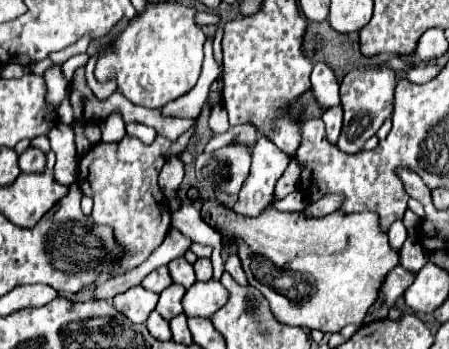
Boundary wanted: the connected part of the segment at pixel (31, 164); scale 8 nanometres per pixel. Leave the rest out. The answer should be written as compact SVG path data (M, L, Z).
M28 147L20 155L20 169L22 173L42 173L46 169L46 155L36 147Z

